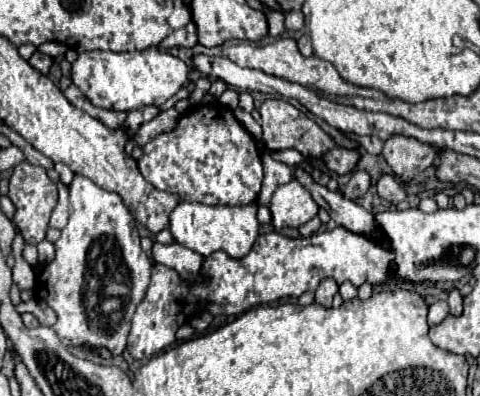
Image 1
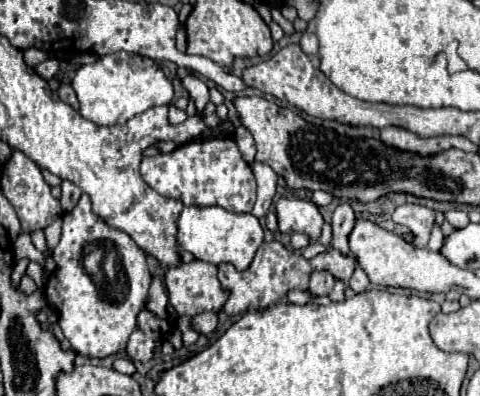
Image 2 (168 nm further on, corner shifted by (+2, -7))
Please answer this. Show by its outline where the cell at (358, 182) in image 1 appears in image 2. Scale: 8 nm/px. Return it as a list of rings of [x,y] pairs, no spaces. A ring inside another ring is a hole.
[[[343,202],[343,204],[339,204],[339,206],[335,208],[331,226],[333,226],[331,248],[343,252],[343,256],[349,256],[349,244],[347,244],[347,238],[349,238],[349,234],[351,234],[351,228],[355,226],[355,214],[353,214],[349,202]]]

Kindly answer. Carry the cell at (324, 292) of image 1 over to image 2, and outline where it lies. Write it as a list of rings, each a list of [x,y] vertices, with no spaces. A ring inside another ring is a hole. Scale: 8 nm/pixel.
[[[327,270],[311,272],[311,276],[309,276],[309,290],[315,296],[327,296],[331,292],[333,284],[335,284],[335,278]]]

